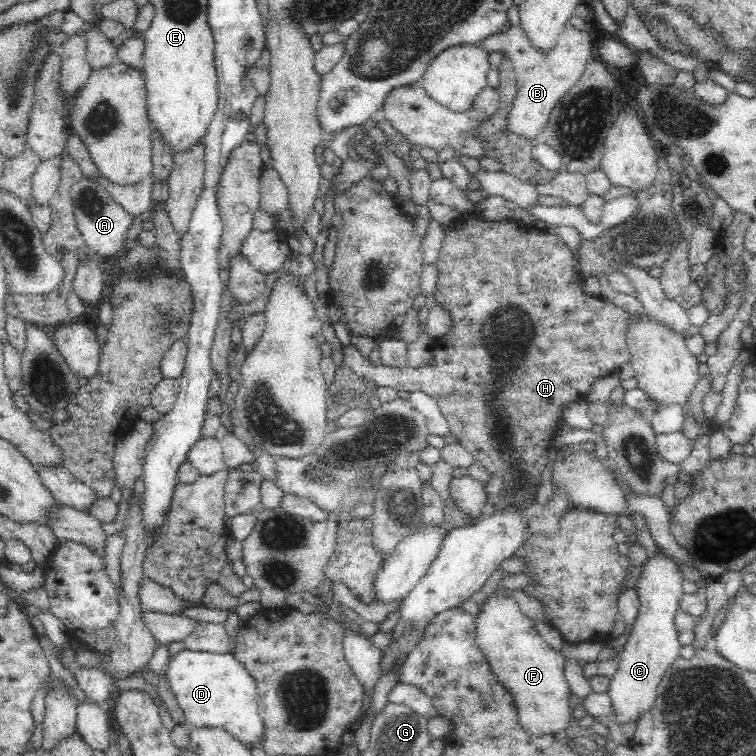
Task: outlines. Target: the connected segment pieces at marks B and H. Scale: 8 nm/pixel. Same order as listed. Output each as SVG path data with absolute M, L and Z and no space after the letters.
M570 24L562 30L555 46L547 54L532 48L520 26L513 27L504 35L488 36L478 45L486 53L505 52L512 60L516 74L515 97L507 116L506 133L530 142L548 127L558 102L583 75L586 64L593 60L593 45L588 32L579 32Z
M475 212L463 213L456 221L445 226L444 233L446 233L446 238L444 238L436 262L439 276L435 298L436 302L444 305L452 313L452 328L444 336L437 336L432 339L429 346L430 352L432 352L430 364L418 368L392 368L382 363L374 364L370 358L362 356L354 345L349 344L341 348L344 365L378 387L390 387L397 391L422 391L430 395L439 404L454 440L470 452L474 463L481 465L488 473L490 478L488 478L486 484L483 484L484 493L486 493L487 501L490 501L494 510L534 511L537 509L537 495L541 486L542 473L549 464L548 458L552 449L553 436L562 425L562 408L567 403L578 402L587 398L588 390L594 380L616 373L618 368L631 360L626 334L628 334L628 326L632 322L633 314L624 311L620 306L601 296L586 295L581 289L584 278L574 265L572 250L561 237L548 233L544 229L527 227L518 220L490 221Z

